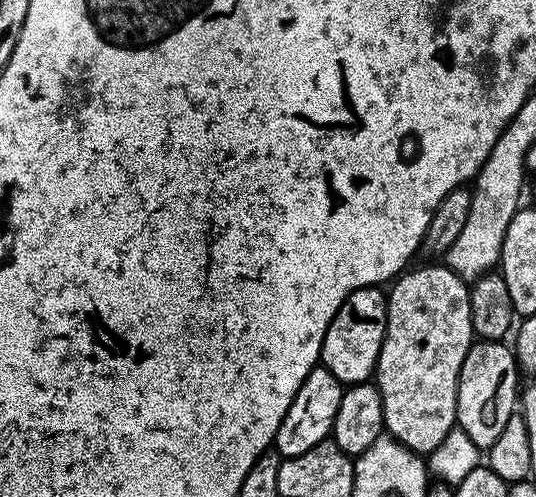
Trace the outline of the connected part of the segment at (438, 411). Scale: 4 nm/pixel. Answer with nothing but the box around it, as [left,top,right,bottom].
[374,263,474,455]

